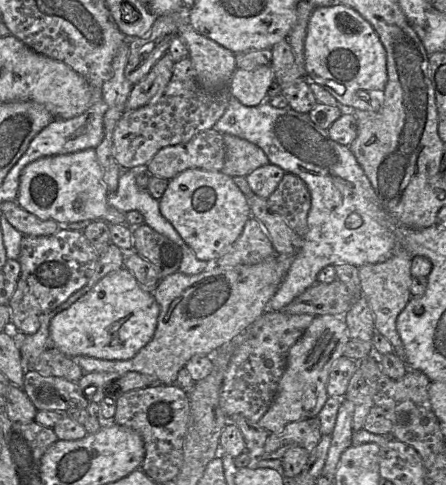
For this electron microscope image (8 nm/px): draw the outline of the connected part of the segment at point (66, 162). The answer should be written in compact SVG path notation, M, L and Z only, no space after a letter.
M94 148L42 157L28 164L21 173L16 201L23 209L42 220L58 223L101 220L110 225L129 226L126 213L108 204L108 191Z

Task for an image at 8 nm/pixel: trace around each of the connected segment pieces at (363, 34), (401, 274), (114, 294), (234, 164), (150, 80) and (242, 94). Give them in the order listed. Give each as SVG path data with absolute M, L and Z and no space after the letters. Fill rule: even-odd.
M341 3L320 7L310 14L304 39L305 76L330 93L344 108L377 112L384 100L383 90L387 84L387 55L372 25L356 10ZM358 91L372 91L368 101L357 97Z
M405 249L396 250L386 261L376 264L364 264L359 267L362 297L364 297L374 315L376 332L386 337L394 347L394 353L405 362L405 349L396 329L398 315L412 298L411 262L413 256Z
M123 266L103 277L69 308L51 319L50 345L69 357L128 360L152 340L159 314L160 307L153 292L144 289Z
M229 134L221 135L226 152L222 172L229 177L247 177L254 170L270 164L256 145Z
M164 54L150 72L133 85L126 103L126 110L143 107L156 97L171 80L174 64L169 54Z
M270 65L252 70L236 69L228 82L231 96L247 107L255 107L267 98L267 91L274 82Z

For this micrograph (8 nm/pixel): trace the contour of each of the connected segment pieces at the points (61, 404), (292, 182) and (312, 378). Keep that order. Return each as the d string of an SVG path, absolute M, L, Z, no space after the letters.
M26 369L22 389L38 411L87 409L90 403L77 383L56 376L43 376L33 369Z
M286 173L267 201L270 209L281 216L300 238L305 237L308 232L311 194L300 177Z
M316 316L303 336L290 348L287 366L278 383L274 400L257 423L270 433L278 433L289 423L316 417L329 397L327 384L332 366L344 356L349 340L342 316Z

